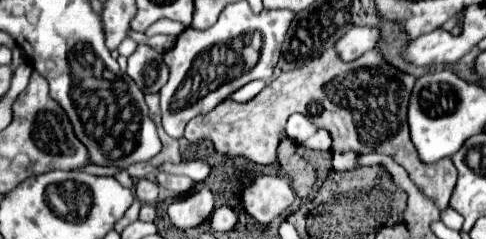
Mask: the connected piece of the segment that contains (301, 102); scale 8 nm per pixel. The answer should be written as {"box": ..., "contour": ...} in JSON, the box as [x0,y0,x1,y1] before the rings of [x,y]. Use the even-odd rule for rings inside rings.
{"box":[186,47,456,209],"contour":[[[334,47],[326,49],[318,59],[312,59],[308,65],[300,69],[292,69],[288,73],[282,73],[278,79],[274,79],[270,85],[266,85],[254,99],[246,103],[234,103],[232,99],[222,101],[218,107],[214,107],[208,115],[202,115],[198,119],[192,119],[186,127],[186,139],[188,141],[202,141],[210,139],[216,149],[234,149],[238,155],[250,159],[256,165],[268,165],[272,163],[272,155],[276,155],[278,147],[278,135],[284,131],[284,125],[290,117],[290,113],[302,113],[308,115],[308,107],[322,107],[322,113],[332,113],[332,125],[336,125],[336,139],[340,143],[338,151],[356,151],[356,153],[384,153],[392,155],[398,165],[402,165],[408,173],[408,177],[414,181],[414,185],[436,203],[438,209],[446,209],[452,187],[456,185],[456,169],[452,167],[450,159],[440,159],[434,165],[420,163],[416,159],[416,151],[412,151],[412,141],[408,139],[408,125],[406,125],[406,109],[408,109],[408,99],[414,87],[414,77],[400,73],[398,69],[390,67],[384,63],[382,55],[362,55],[352,63],[340,63],[336,59]]]}

